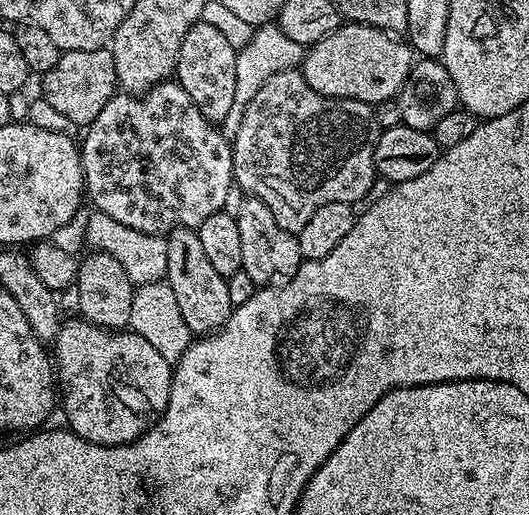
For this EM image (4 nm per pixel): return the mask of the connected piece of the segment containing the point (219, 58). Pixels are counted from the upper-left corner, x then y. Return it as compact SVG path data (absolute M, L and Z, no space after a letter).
M203 21L195 23L187 32L187 36L183 36L183 44L179 48L175 80L185 89L187 96L191 96L191 100L195 100L195 108L199 108L199 112L203 112L203 116L207 116L207 120L211 123L220 124L227 116L230 105L234 101L237 53L238 50L231 46L230 41L218 29Z

